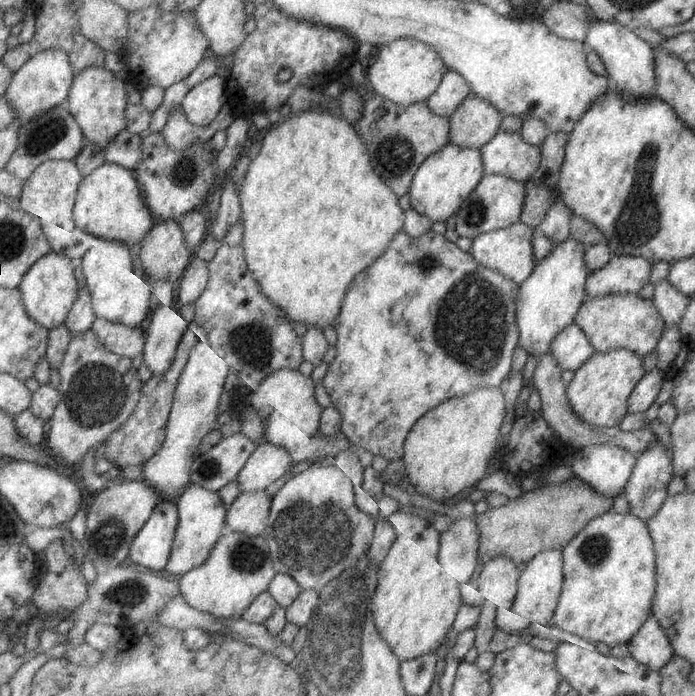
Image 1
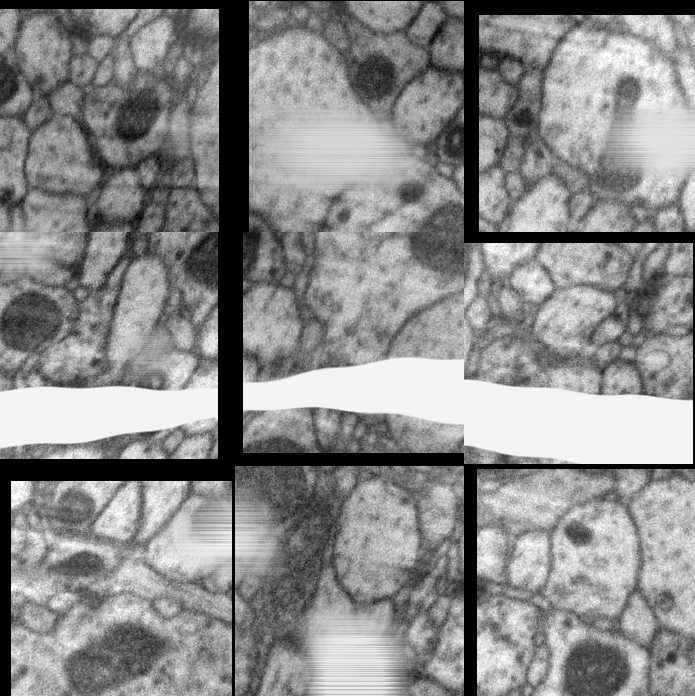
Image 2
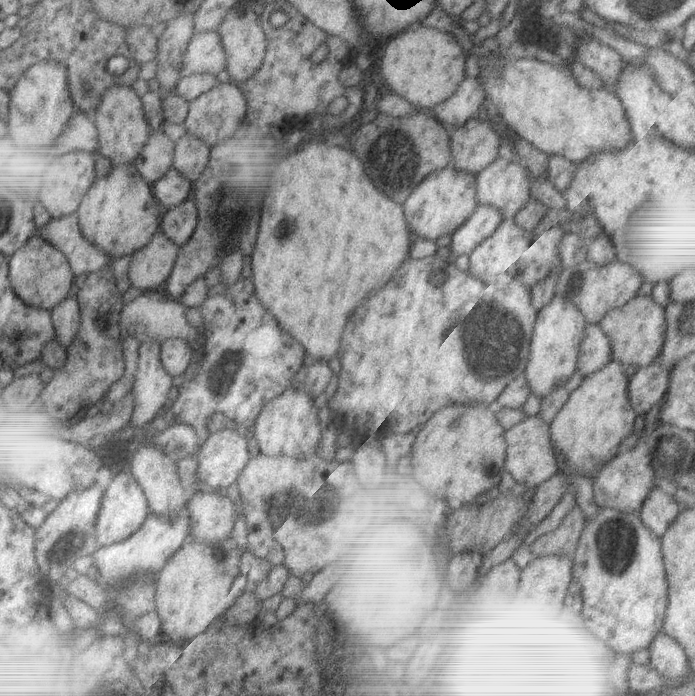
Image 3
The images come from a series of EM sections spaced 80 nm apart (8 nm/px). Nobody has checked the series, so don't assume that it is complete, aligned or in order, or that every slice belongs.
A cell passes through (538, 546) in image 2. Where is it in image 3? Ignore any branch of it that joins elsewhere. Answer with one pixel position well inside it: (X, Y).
(543, 582)

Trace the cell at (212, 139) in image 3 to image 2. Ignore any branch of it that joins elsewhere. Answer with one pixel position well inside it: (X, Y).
(150, 46)

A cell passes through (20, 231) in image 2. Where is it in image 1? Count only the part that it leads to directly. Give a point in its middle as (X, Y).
(79, 319)

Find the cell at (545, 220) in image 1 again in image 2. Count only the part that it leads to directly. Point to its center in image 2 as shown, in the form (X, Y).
(538, 161)

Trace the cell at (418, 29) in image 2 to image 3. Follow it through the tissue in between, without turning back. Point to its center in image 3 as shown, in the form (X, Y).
(461, 107)

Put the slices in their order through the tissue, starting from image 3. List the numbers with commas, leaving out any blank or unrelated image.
3, 1, 2

